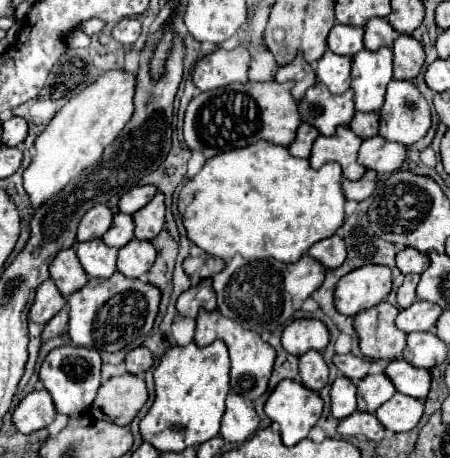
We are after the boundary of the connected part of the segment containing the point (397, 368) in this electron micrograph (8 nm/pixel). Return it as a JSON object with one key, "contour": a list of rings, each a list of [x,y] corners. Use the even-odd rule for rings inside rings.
{"contour":[[[391,361],[385,369],[387,377],[393,381],[395,389],[403,395],[411,395],[415,399],[425,399],[431,387],[431,375],[427,369],[417,369],[407,361]]]}

